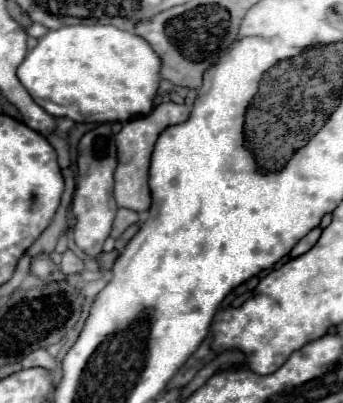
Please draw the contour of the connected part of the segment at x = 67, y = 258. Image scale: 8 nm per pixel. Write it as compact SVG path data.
M68 249L62 253L62 263L60 263L60 271L66 273L66 275L72 275L72 273L80 273L84 269L84 263Z

